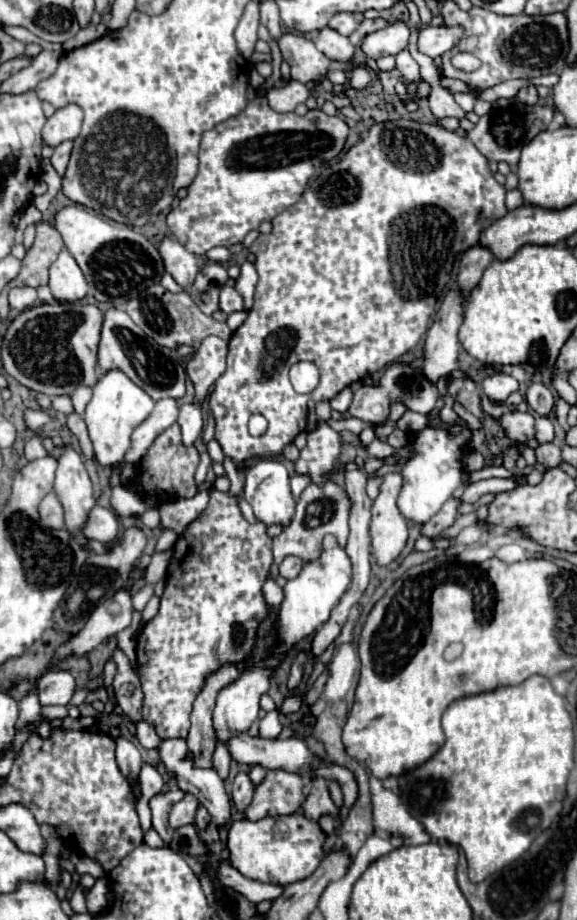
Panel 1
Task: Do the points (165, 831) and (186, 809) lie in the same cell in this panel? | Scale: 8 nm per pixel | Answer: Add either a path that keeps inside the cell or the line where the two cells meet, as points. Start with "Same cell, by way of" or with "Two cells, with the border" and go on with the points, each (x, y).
Two cells, with the border (175, 830), (170, 825), (169, 816), (172, 807), (176, 803), (178, 803), (178, 801), (181, 801), (184, 798), (185, 794)

